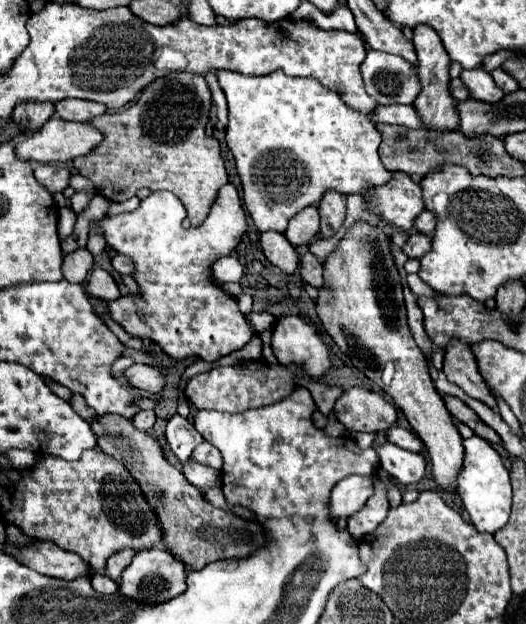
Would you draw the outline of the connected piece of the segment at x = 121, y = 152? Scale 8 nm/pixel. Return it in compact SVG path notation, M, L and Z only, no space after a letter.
M171 72L169 76L151 82L143 90L141 98L121 114L103 114L93 118L91 122L105 134L105 140L89 156L73 160L75 170L91 180L93 190L85 192L87 198L81 198L81 192L75 192L71 196L71 208L75 212L83 212L89 206L93 194L101 194L109 202L125 202L133 198L139 188L171 190L187 208L187 218L191 220L191 226L203 224L205 216L209 214L211 202L217 198L217 190L223 184L227 184L227 172L221 158L219 142L213 136L205 134L209 108L211 108L211 92L203 76L189 72Z

